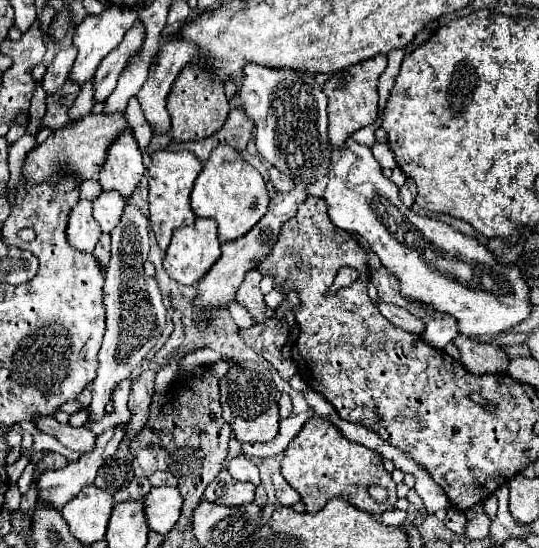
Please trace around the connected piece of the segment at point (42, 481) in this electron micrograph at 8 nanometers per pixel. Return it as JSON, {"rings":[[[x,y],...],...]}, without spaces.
{"rings":[[[120,423],[120,425],[116,425],[116,427],[110,427],[110,429],[106,429],[102,435],[96,437],[94,449],[92,449],[90,453],[80,455],[78,461],[70,461],[70,463],[66,463],[62,469],[44,471],[42,477],[38,479],[38,503],[44,503],[44,505],[60,511],[62,505],[66,505],[70,499],[74,499],[74,497],[78,495],[78,489],[82,489],[82,487],[86,487],[86,485],[92,485],[92,483],[94,483],[94,477],[96,477],[96,473],[98,473],[98,469],[100,469],[100,465],[102,465],[108,457],[114,455],[114,451],[118,449],[124,433],[126,433],[126,423]]]}

